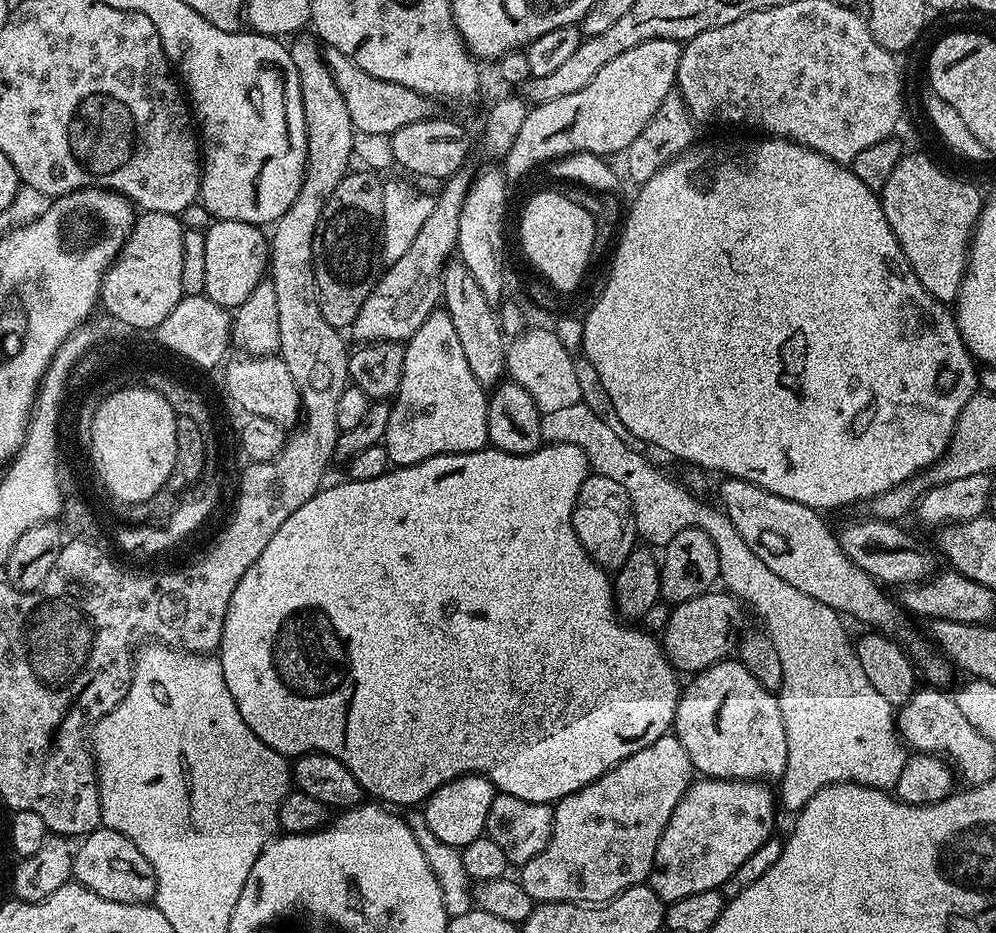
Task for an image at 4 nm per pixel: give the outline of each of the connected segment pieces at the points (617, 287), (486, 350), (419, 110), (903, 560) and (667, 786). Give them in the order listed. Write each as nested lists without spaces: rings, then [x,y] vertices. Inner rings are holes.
[[[764,138],[764,141],[762,141],[762,142],[761,142],[761,144],[756,144],[756,145],[754,145],[754,146],[753,146],[753,148],[744,148],[744,149],[742,149],[742,150],[741,150],[741,152],[732,152],[732,153],[730,153],[730,154],[729,154],[729,156],[727,156],[727,154],[726,154],[726,153],[724,153],[724,152],[723,152],[723,150],[722,150],[722,149],[720,149],[720,148],[715,148],[715,146],[714,146],[714,145],[712,145],[712,144],[704,144],[704,145],[702,145],[702,146],[701,146],[701,148],[698,148],[698,147],[699,147],[699,146],[692,146],[692,147],[691,147],[691,148],[690,148],[690,149],[689,149],[689,150],[687,150],[687,151],[685,151],[685,152],[683,152],[683,153],[681,153],[681,155],[680,155],[680,156],[679,156],[679,157],[677,157],[677,158],[676,158],[676,159],[674,159],[674,160],[672,160],[672,161],[671,161],[671,162],[669,162],[669,164],[668,164],[668,165],[664,165],[664,166],[662,166],[662,168],[661,168],[661,169],[660,169],[660,170],[658,170],[658,172],[657,172],[657,173],[656,173],[656,174],[654,174],[654,176],[653,176],[653,177],[652,177],[652,178],[650,178],[650,179],[649,179],[649,180],[648,180],[648,181],[646,181],[646,182],[644,182],[644,183],[641,183],[641,184],[640,184],[640,185],[639,185],[639,188],[638,188],[638,190],[640,190],[640,193],[638,193],[638,194],[637,194],[637,196],[636,196],[636,201],[634,201],[634,202],[633,202],[633,204],[632,204],[632,209],[630,209],[630,210],[629,210],[629,212],[628,212],[628,209],[627,209],[627,212],[626,212],[626,215],[625,215],[625,216],[624,216],[624,217],[623,217],[623,220],[622,220],[622,227],[621,227],[621,228],[620,228],[620,229],[619,229],[619,232],[618,232],[618,239],[617,239],[617,240],[616,240],[616,241],[615,241],[615,244],[614,244],[614,252],[615,252],[615,248],[616,248],[616,257],[614,257],[614,258],[613,258],[613,260],[612,260],[612,269],[610,269],[610,270],[609,270],[609,272],[608,272],[608,281],[606,281],[606,282],[605,282],[605,284],[604,284],[604,293],[602,293],[602,294],[601,294],[601,296],[600,296],[600,297],[598,297],[598,298],[597,298],[597,300],[596,300],[596,305],[594,305],[594,306],[593,306],[593,308],[592,308],[592,309],[590,309],[590,310],[589,310],[589,312],[588,312],[588,317],[586,317],[586,316],[584,316],[584,317],[583,317],[583,320],[582,320],[582,321],[583,321],[583,328],[584,328],[584,341],[583,341],[583,347],[582,347],[582,356],[583,356],[583,359],[586,359],[586,360],[588,360],[588,361],[589,361],[589,362],[590,362],[590,363],[592,363],[592,364],[593,364],[593,366],[594,366],[594,368],[595,368],[595,370],[598,370],[598,375],[599,375],[599,377],[600,377],[600,378],[602,378],[602,385],[604,385],[604,386],[605,386],[605,390],[606,390],[606,394],[608,394],[608,395],[609,395],[609,402],[611,402],[611,403],[612,403],[612,412],[613,412],[613,413],[615,413],[615,415],[616,415],[616,417],[617,417],[617,418],[618,418],[618,419],[620,419],[620,420],[621,420],[621,424],[622,424],[622,426],[626,426],[626,428],[627,428],[627,430],[628,430],[628,431],[630,431],[630,433],[632,433],[632,434],[634,434],[634,435],[636,435],[636,436],[637,436],[637,437],[638,437],[638,438],[639,438],[639,439],[642,439],[642,440],[644,440],[644,441],[645,441],[645,443],[646,443],[646,444],[647,444],[647,445],[648,445],[648,446],[651,446],[651,447],[652,447],[652,448],[654,448],[654,447],[656,447],[656,448],[661,448],[661,450],[662,450],[662,451],[664,451],[664,452],[669,452],[669,454],[670,454],[670,455],[672,455],[672,456],[677,456],[677,458],[678,458],[678,459],[680,459],[680,460],[685,460],[685,461],[684,461],[684,462],[683,462],[683,463],[684,463],[684,464],[685,464],[685,465],[688,465],[688,466],[695,466],[695,467],[697,467],[697,468],[702,468],[702,469],[705,469],[705,470],[707,470],[707,471],[708,471],[708,472],[709,472],[709,473],[712,473],[712,472],[721,472],[721,473],[720,473],[720,474],[719,474],[719,475],[720,475],[720,476],[721,476],[721,477],[724,477],[724,478],[727,478],[727,477],[729,477],[729,476],[733,476],[733,477],[734,477],[734,478],[738,478],[738,479],[739,479],[739,480],[745,480],[745,481],[746,481],[746,482],[750,482],[750,483],[751,483],[751,484],[753,484],[753,485],[754,485],[754,486],[758,486],[758,487],[759,487],[759,488],[761,488],[761,489],[762,489],[762,490],[766,490],[766,491],[767,491],[767,492],[773,492],[773,493],[774,493],[774,494],[778,494],[778,495],[779,495],[779,496],[781,496],[781,497],[782,497],[782,498],[790,498],[790,502],[802,502],[802,506],[810,506],[810,507],[811,507],[811,508],[814,508],[814,509],[817,509],[817,510],[825,510],[825,509],[824,509],[824,508],[844,508],[844,507],[846,507],[846,506],[847,506],[847,504],[856,504],[856,503],[858,503],[858,502],[859,502],[859,500],[861,500],[861,502],[867,502],[867,501],[870,501],[870,500],[872,500],[872,499],[874,499],[874,498],[875,498],[875,497],[876,497],[876,496],[877,496],[877,495],[878,495],[878,494],[886,494],[886,490],[894,490],[894,486],[898,486],[898,485],[899,485],[899,484],[901,484],[901,483],[902,483],[902,482],[906,482],[906,481],[907,481],[907,480],[909,480],[909,479],[910,479],[910,478],[911,478],[911,477],[912,477],[912,476],[919,476],[919,475],[920,475],[920,473],[921,473],[921,472],[925,472],[925,470],[927,470],[927,469],[928,469],[928,468],[931,468],[931,467],[932,467],[932,465],[933,465],[933,464],[937,464],[937,462],[939,462],[939,461],[940,461],[940,460],[941,460],[941,458],[942,458],[942,457],[944,457],[944,454],[945,454],[945,452],[947,452],[947,450],[948,450],[948,443],[949,443],[949,442],[950,442],[950,441],[951,441],[951,440],[952,440],[952,431],[953,431],[953,430],[954,430],[954,426],[955,426],[955,425],[956,425],[956,423],[957,423],[957,422],[958,422],[958,418],[959,418],[959,417],[960,417],[960,415],[961,415],[961,414],[962,414],[962,410],[963,410],[963,409],[964,409],[964,407],[965,407],[965,406],[966,406],[966,402],[970,402],[970,398],[971,398],[971,397],[972,397],[972,395],[973,395],[973,394],[974,394],[974,385],[975,385],[975,384],[976,384],[976,383],[977,383],[977,380],[978,380],[978,368],[977,368],[977,365],[976,365],[976,364],[975,364],[975,363],[974,363],[974,357],[973,357],[973,355],[972,355],[972,353],[971,353],[971,352],[969,352],[969,351],[968,351],[968,348],[967,348],[967,347],[966,347],[966,346],[965,346],[965,344],[964,344],[964,339],[963,339],[963,338],[961,338],[961,336],[960,336],[960,331],[959,331],[959,330],[958,330],[958,326],[957,326],[957,325],[956,325],[956,317],[955,317],[955,315],[953,315],[953,313],[952,313],[952,312],[951,312],[951,311],[950,311],[950,308],[949,308],[949,305],[948,305],[948,304],[947,304],[947,303],[944,303],[944,302],[941,302],[941,301],[938,301],[938,300],[936,300],[936,299],[934,299],[934,298],[933,298],[933,296],[931,296],[931,295],[930,295],[930,294],[929,294],[929,293],[928,293],[928,291],[927,291],[927,290],[925,290],[925,288],[924,288],[924,287],[923,287],[923,286],[922,286],[922,282],[918,282],[918,278],[917,278],[917,277],[916,277],[916,275],[915,275],[915,274],[914,274],[914,270],[913,270],[913,269],[912,269],[912,267],[911,267],[911,266],[910,266],[910,262],[906,262],[906,254],[902,254],[902,246],[898,246],[898,238],[894,238],[894,230],[890,230],[890,222],[886,222],[886,214],[885,214],[885,213],[884,213],[884,211],[883,211],[883,210],[882,210],[882,206],[881,206],[881,205],[880,205],[880,197],[879,197],[879,195],[877,195],[877,193],[875,193],[875,192],[872,192],[872,191],[871,191],[871,190],[870,190],[870,186],[866,186],[866,182],[861,182],[861,181],[860,181],[860,179],[858,179],[858,178],[857,178],[857,176],[856,176],[856,175],[855,175],[855,174],[854,174],[854,173],[852,173],[852,169],[851,169],[851,167],[848,167],[848,166],[845,166],[845,165],[842,165],[842,164],[839,164],[839,163],[838,163],[838,162],[834,162],[834,161],[833,161],[833,160],[831,160],[831,159],[830,159],[830,158],[826,158],[826,157],[825,157],[825,156],[823,156],[823,155],[822,155],[822,154],[818,154],[818,153],[817,153],[817,152],[815,152],[815,151],[814,151],[814,150],[810,150],[810,149],[809,149],[809,148],[807,148],[807,147],[806,147],[806,146],[802,146],[802,145],[801,145],[801,144],[796,144],[796,143],[794,143],[794,141],[793,141],[793,140],[781,140],[781,139],[779,139],[779,138]]]
[[[458,258],[449,260],[444,266],[442,304],[454,321],[454,331],[458,334],[466,363],[470,365],[474,378],[478,378],[478,382],[486,390],[495,388],[506,376],[508,352],[506,333],[500,327],[497,309],[490,302],[486,302],[482,286]]]
[[[328,48],[324,52],[324,61],[334,74],[338,90],[342,90],[342,98],[346,98],[346,110],[350,110],[352,126],[357,132],[391,137],[394,130],[433,115],[433,101],[429,97],[418,95],[410,86],[398,86],[398,82],[386,82],[382,78],[374,78],[374,74],[366,74],[366,70],[346,58],[346,54],[337,48]]]
[[[863,519],[846,525],[838,532],[842,550],[846,554],[846,558],[850,558],[850,562],[854,562],[854,566],[866,570],[866,574],[870,574],[884,586],[917,584],[920,580],[926,580],[930,576],[936,575],[938,565],[936,565],[937,557],[934,552],[934,557],[932,557],[931,550],[923,548],[914,537],[907,536],[900,529],[899,523],[891,520]]]
[[[675,734],[658,738],[658,742],[650,742],[650,746],[646,746],[646,750],[638,750],[638,754],[630,754],[630,758],[618,762],[618,766],[614,766],[606,774],[602,774],[602,778],[598,778],[594,782],[582,786],[582,790],[578,790],[574,794],[566,794],[566,798],[556,801],[552,809],[554,830],[550,834],[550,842],[546,842],[546,850],[542,850],[542,854],[534,854],[534,858],[530,858],[530,862],[519,865],[518,879],[520,885],[524,887],[526,894],[530,894],[530,898],[534,902],[599,906],[606,903],[607,900],[613,900],[618,894],[622,894],[622,890],[626,890],[635,884],[645,883],[648,875],[652,873],[658,842],[670,822],[670,816],[674,814],[674,808],[678,806],[678,802],[682,802],[682,794],[686,794],[686,790],[692,785],[693,779],[694,769],[690,762],[690,754],[686,754],[686,746],[682,746],[682,742]]]

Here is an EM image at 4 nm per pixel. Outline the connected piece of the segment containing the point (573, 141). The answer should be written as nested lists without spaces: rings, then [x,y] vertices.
[[[647,40],[618,54],[618,58],[610,58],[610,62],[606,62],[606,66],[602,66],[602,70],[594,74],[590,86],[582,86],[582,90],[575,94],[554,98],[554,102],[529,107],[526,122],[522,122],[522,131],[519,132],[518,138],[514,138],[514,146],[510,146],[510,150],[502,157],[502,171],[505,177],[515,182],[539,164],[544,166],[561,156],[574,155],[576,152],[592,152],[603,158],[611,157],[611,152],[624,154],[634,138],[637,138],[646,124],[654,118],[655,111],[663,99],[674,91],[681,47],[679,40]]]

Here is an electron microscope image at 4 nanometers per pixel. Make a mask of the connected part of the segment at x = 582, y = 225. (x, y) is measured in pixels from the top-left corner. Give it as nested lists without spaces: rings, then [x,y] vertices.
[[[536,192],[528,200],[528,205],[524,208],[524,217],[520,220],[520,244],[524,247],[524,256],[557,288],[560,292],[572,292],[580,283],[584,280],[584,275],[588,272],[588,263],[591,262],[592,256],[594,257],[594,249],[596,246],[596,223],[594,218],[582,206],[578,206],[578,202],[572,200],[571,195],[565,194],[564,196],[560,192]]]

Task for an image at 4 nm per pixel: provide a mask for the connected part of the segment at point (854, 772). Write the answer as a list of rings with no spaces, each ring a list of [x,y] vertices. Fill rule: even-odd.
[[[579,403],[543,414],[540,417],[540,429],[542,438],[547,443],[573,444],[581,448],[588,459],[589,469],[595,475],[611,478],[618,482],[618,486],[622,486],[622,490],[626,490],[626,494],[630,494],[636,535],[641,541],[652,546],[665,546],[682,530],[696,527],[705,531],[710,536],[710,541],[714,542],[720,567],[719,583],[737,600],[745,605],[750,604],[756,610],[761,622],[765,624],[761,625],[774,642],[774,650],[778,650],[778,658],[782,658],[782,686],[778,699],[782,710],[782,726],[786,726],[786,770],[778,784],[779,807],[783,811],[785,808],[792,812],[791,814],[803,813],[806,802],[810,802],[814,794],[827,790],[832,784],[861,784],[870,790],[895,789],[898,777],[902,774],[902,766],[906,766],[910,752],[896,730],[893,705],[874,690],[873,683],[862,670],[853,637],[848,637],[841,613],[818,602],[818,598],[810,598],[810,594],[802,594],[802,590],[797,590],[790,586],[790,582],[778,578],[778,574],[774,574],[774,570],[770,570],[770,566],[766,566],[766,562],[762,562],[762,558],[758,558],[758,554],[754,554],[754,550],[746,546],[746,538],[738,534],[727,512],[715,503],[702,504],[699,501],[701,499],[695,493],[689,492],[679,479],[671,480],[662,469],[655,468],[647,460],[645,453],[636,452],[622,442],[605,417],[590,410],[588,405]]]

